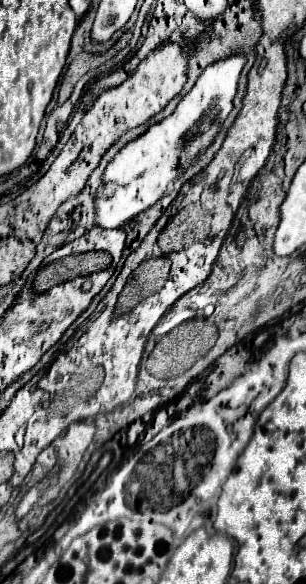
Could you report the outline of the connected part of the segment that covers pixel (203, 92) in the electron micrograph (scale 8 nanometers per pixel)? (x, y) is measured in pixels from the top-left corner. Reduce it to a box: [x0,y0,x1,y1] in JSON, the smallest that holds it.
[96,55,246,229]

